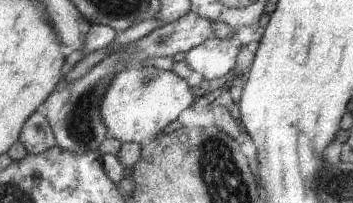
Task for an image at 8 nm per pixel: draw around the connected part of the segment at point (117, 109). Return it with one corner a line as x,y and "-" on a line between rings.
141,66
137,68
127,68
123,72
119,72
114,80
110,83
110,88
106,91
106,95
102,101
101,115
105,122
109,135
117,138
123,144
125,142
137,142
142,145
154,140
165,127
179,119
179,115
187,109
193,107
194,102
199,99
193,95
189,83
185,79
179,77
171,70
162,70
153,66

